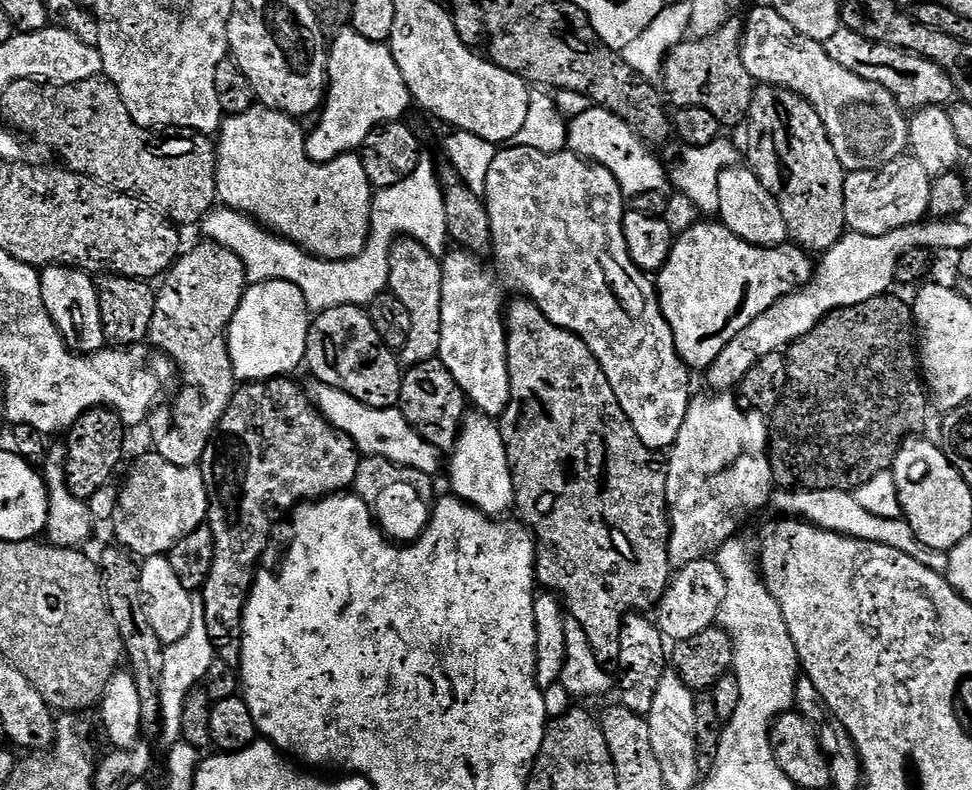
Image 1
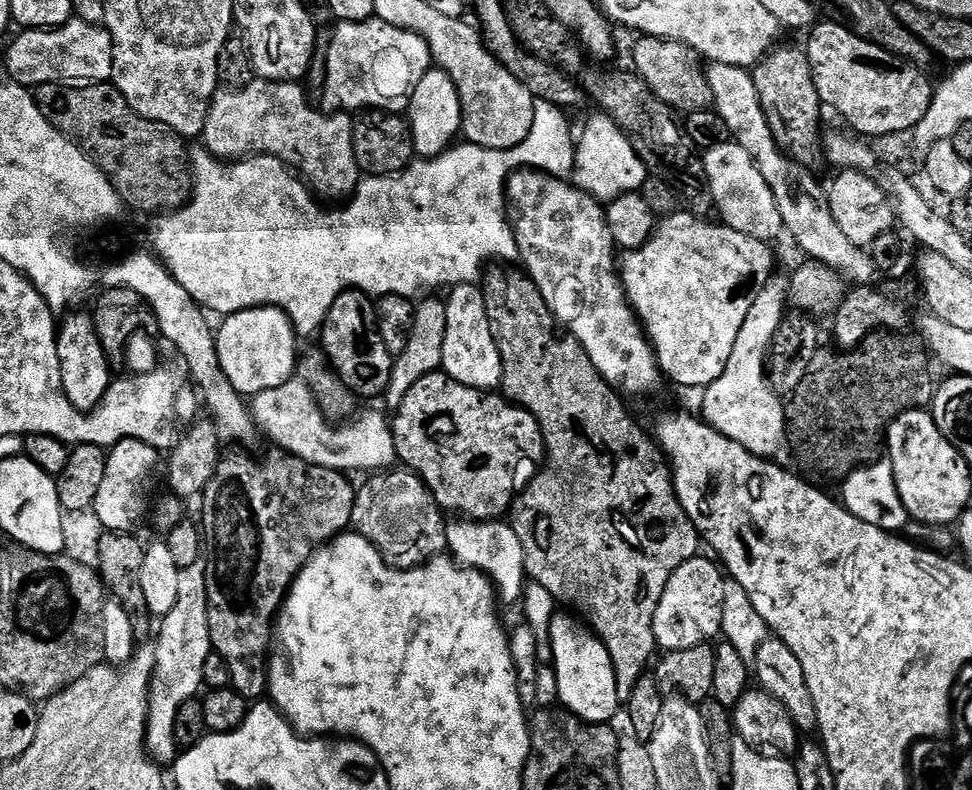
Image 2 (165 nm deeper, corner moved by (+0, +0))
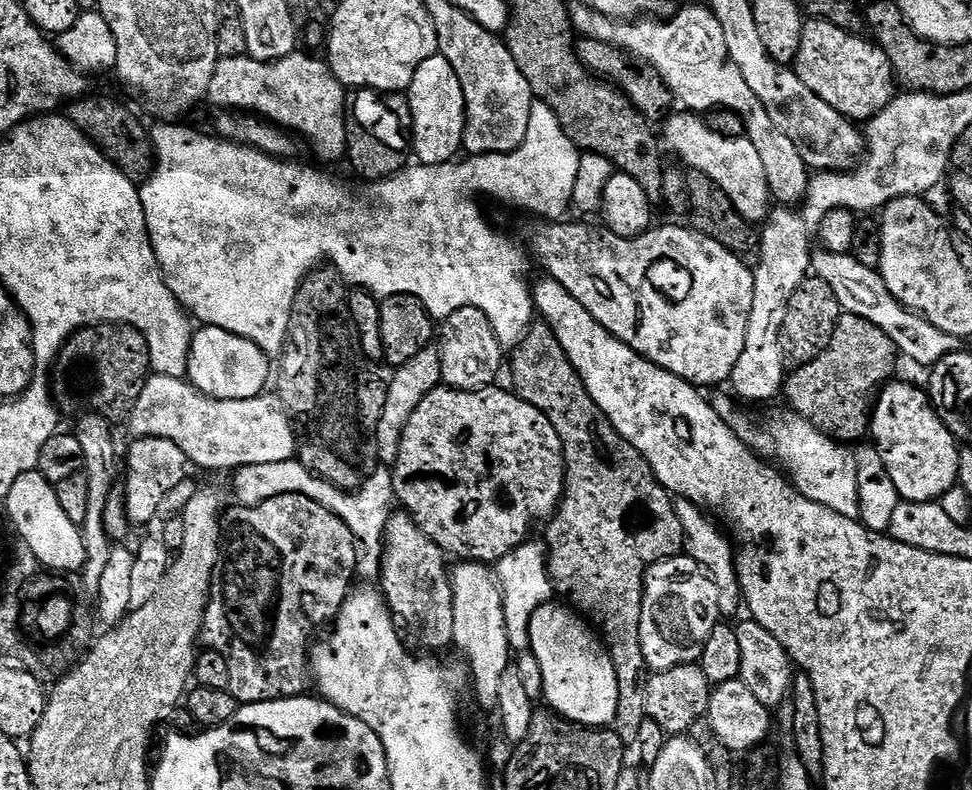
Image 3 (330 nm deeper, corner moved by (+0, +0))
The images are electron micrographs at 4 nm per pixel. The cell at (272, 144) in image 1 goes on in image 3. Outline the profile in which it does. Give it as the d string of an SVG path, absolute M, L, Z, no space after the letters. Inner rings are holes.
M304 50L291 52L286 58L281 60L255 60L253 56L225 56L216 63L214 70L214 78L210 82L210 90L208 91L207 103L212 103L214 107L220 108L216 110L243 110L248 114L255 114L271 123L279 124L281 128L293 133L299 134L301 137L308 136L308 144L316 151L316 156L320 160L341 160L345 159L348 151L348 116L346 115L346 89L344 85L338 82L338 78L331 70L328 69L327 63L323 59L315 60L315 55L309 54Z

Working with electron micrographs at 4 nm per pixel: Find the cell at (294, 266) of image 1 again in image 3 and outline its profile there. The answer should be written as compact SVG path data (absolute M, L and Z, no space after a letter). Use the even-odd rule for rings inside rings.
M539 102L533 103L530 110L530 130L526 130L526 138L522 146L518 146L512 152L502 154L486 154L485 156L468 156L459 162L447 164L421 164L413 163L403 168L398 174L394 174L389 180L368 182L361 192L355 192L348 184L311 168L308 164L292 164L291 159L271 156L265 152L259 152L256 148L248 148L245 144L233 144L231 140L223 139L215 134L203 136L192 128L187 128L184 122L160 122L160 125L150 132L152 138L152 151L154 153L154 167L150 175L139 185L142 198L142 210L146 210L146 226L150 234L150 242L154 246L154 254L158 258L158 266L164 275L166 286L174 294L180 307L191 314L201 325L230 330L230 334L238 334L250 342L257 344L259 348L270 358L276 358L283 353L288 339L288 327L290 326L290 310L294 306L294 298L298 294L298 286L312 272L317 271L318 266L325 260L325 265L331 266L335 272L344 279L345 285L355 286L357 289L370 292L377 298L397 296L398 294L410 294L426 306L433 321L443 322L454 310L473 308L482 310L498 338L501 349L511 350L520 345L520 339L528 333L534 323L534 305L532 303L532 291L528 280L528 260L530 256L524 252L508 236L503 236L498 229L492 228L490 221L484 217L480 204L476 199L479 196L493 196L504 204L513 204L524 212L533 212L544 222L560 222L573 207L572 195L574 194L574 182L578 178L578 162L582 155L579 148L562 130L554 110L550 106Z

